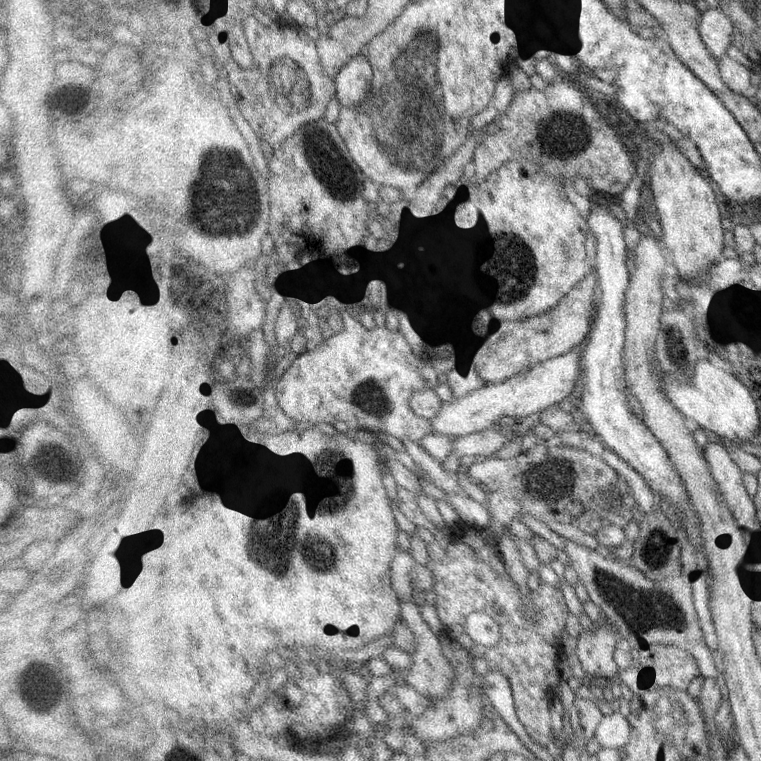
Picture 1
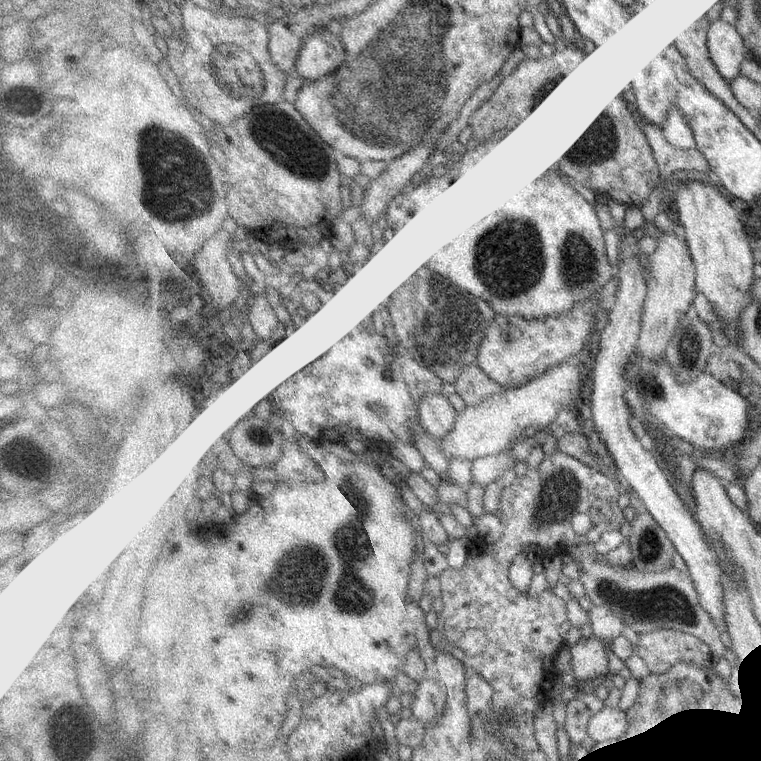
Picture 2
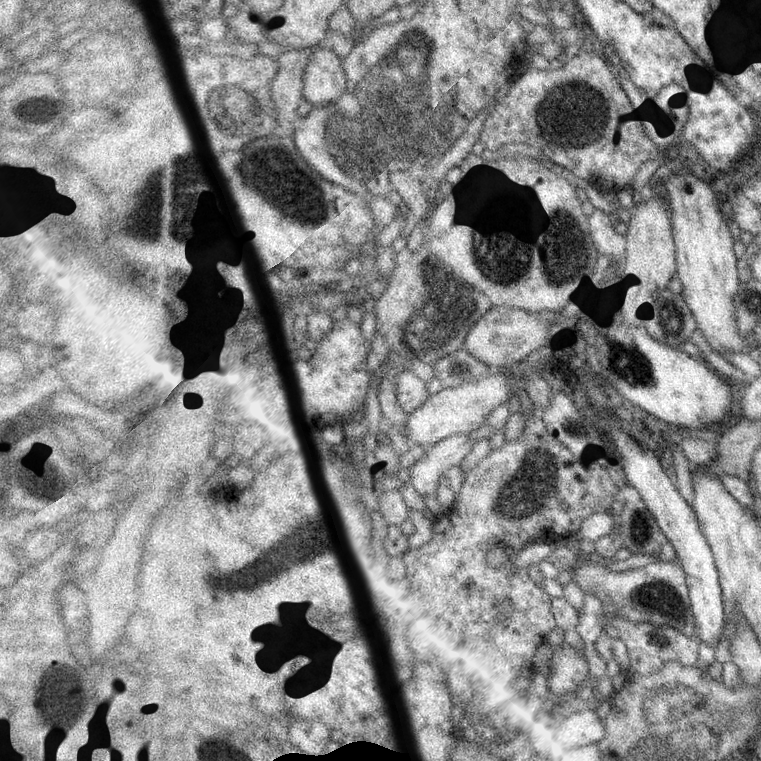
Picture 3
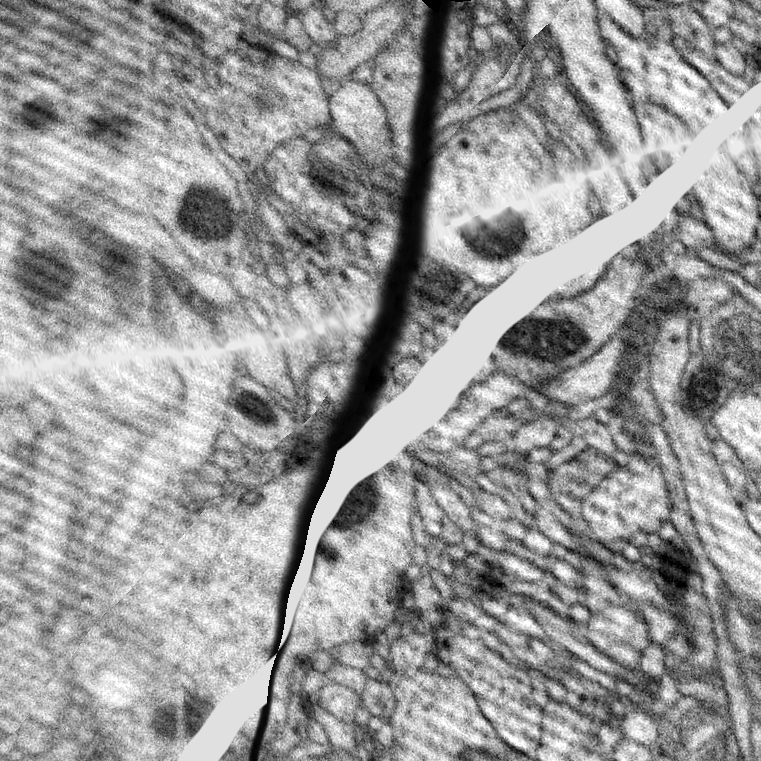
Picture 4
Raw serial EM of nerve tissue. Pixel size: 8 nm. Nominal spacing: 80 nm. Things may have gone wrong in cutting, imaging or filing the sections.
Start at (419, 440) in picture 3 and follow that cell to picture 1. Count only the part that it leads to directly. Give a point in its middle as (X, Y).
(529, 392)

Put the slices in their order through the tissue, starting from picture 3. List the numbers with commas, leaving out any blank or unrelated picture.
3, 2, 1, 4

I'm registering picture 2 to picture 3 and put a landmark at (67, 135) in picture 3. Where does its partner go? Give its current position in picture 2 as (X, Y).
(48, 130)

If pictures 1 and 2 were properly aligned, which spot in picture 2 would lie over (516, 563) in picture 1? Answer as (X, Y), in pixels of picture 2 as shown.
(523, 578)

